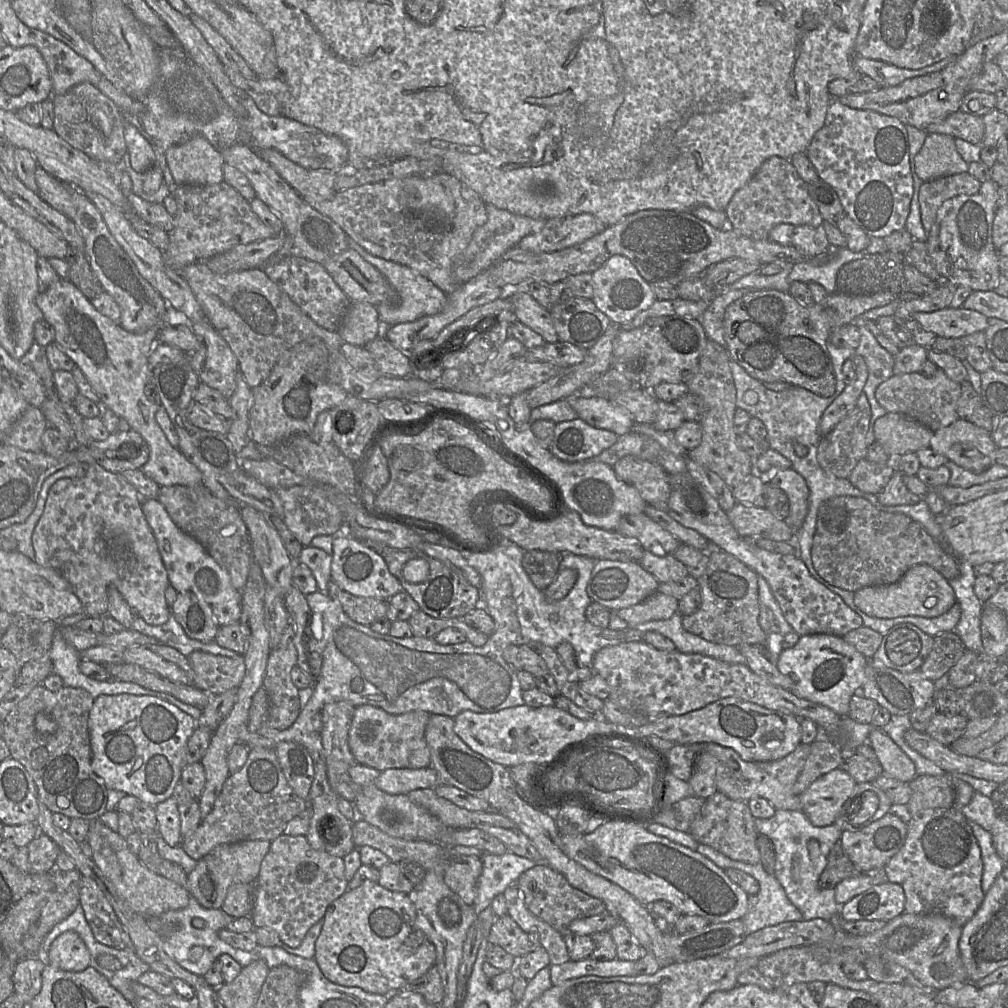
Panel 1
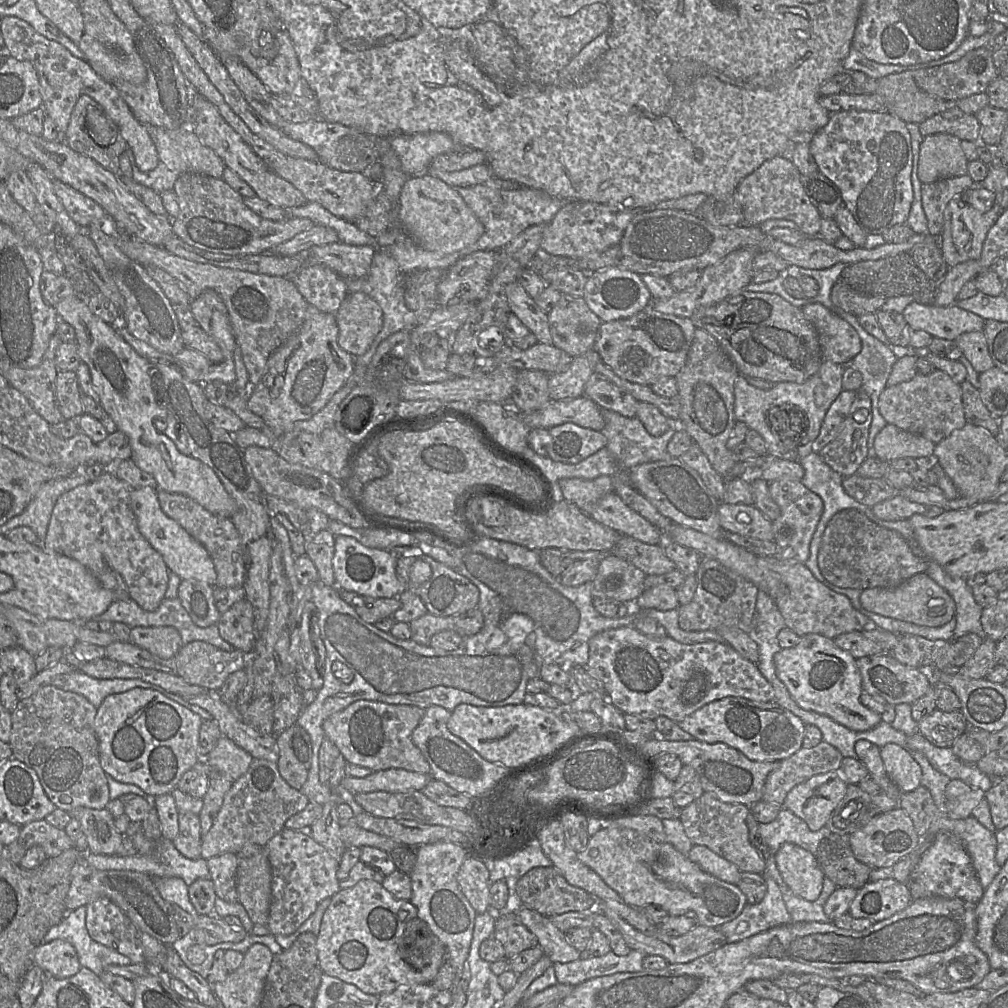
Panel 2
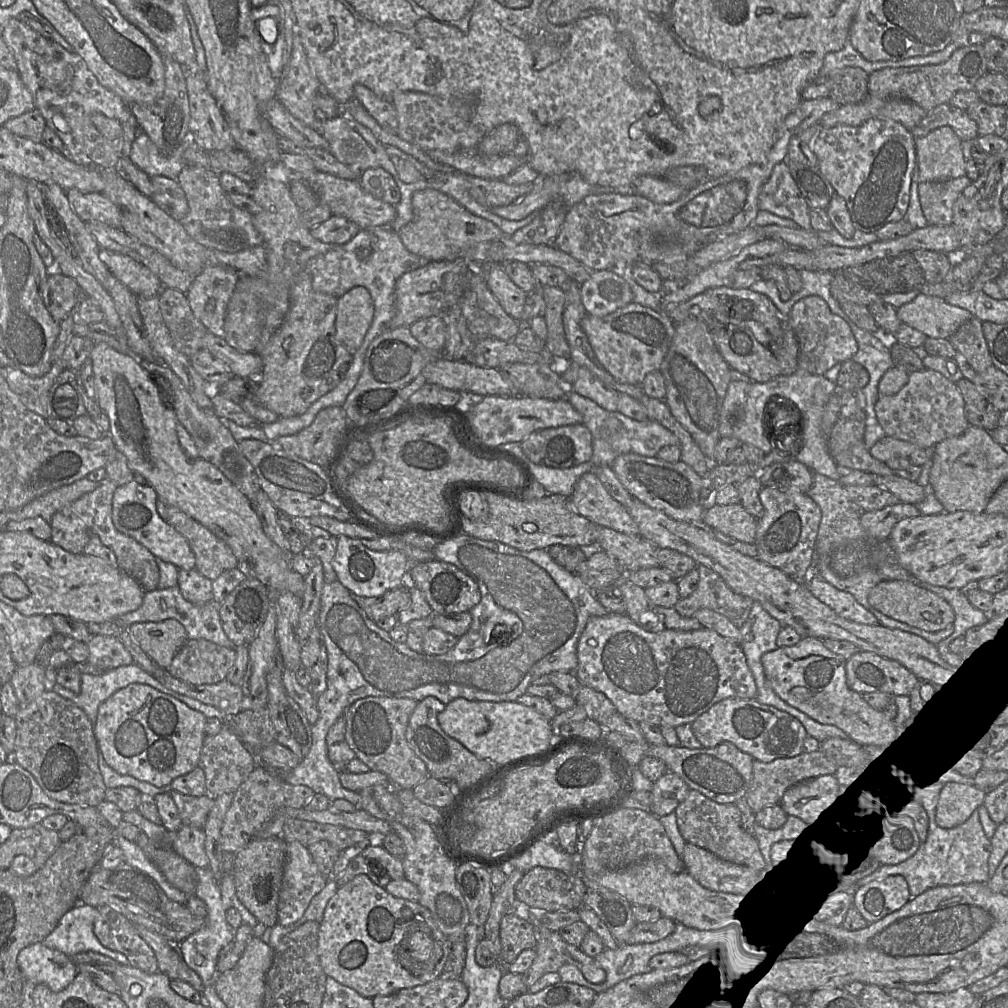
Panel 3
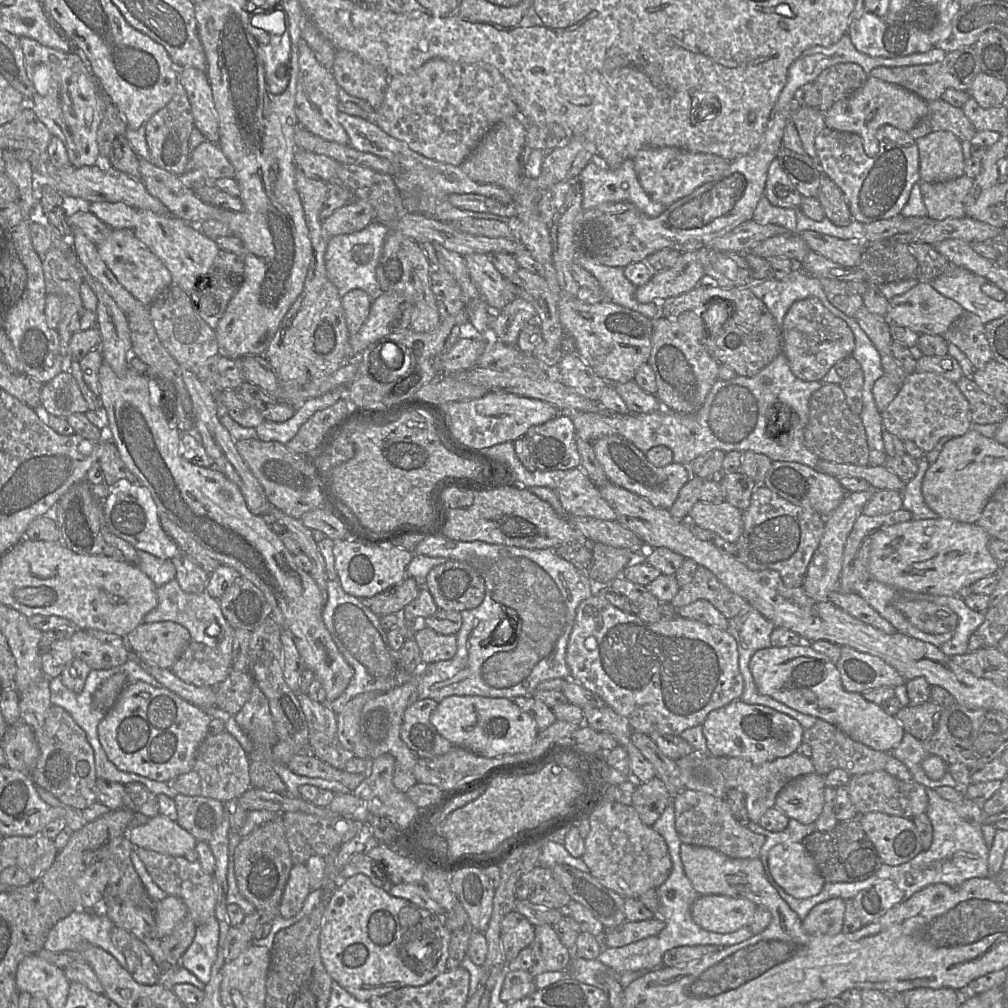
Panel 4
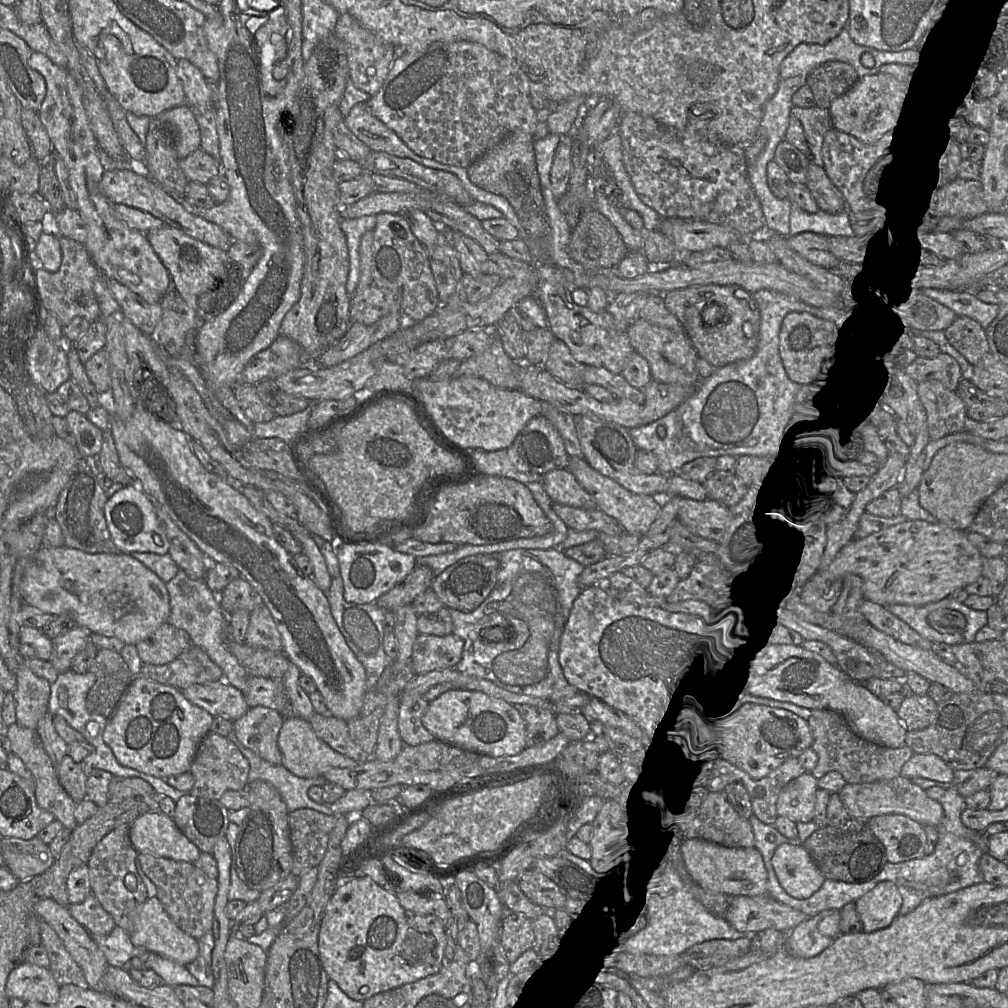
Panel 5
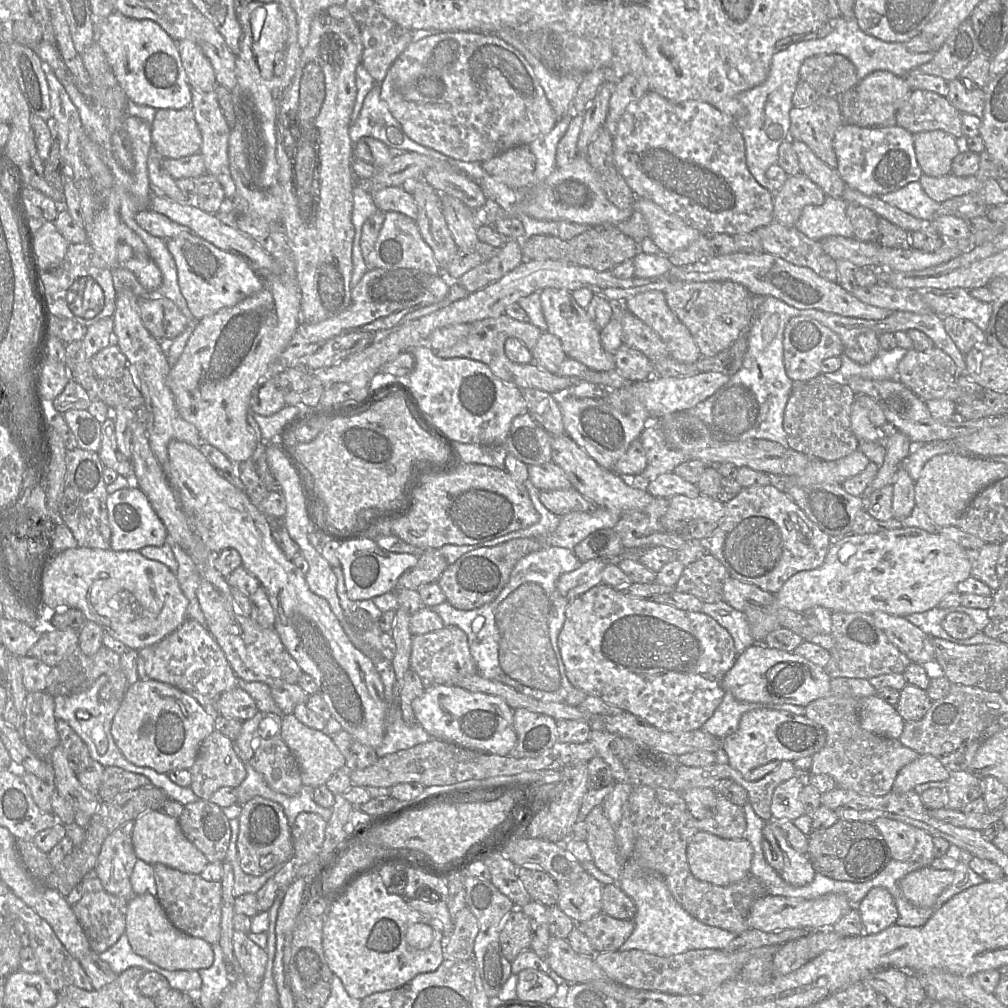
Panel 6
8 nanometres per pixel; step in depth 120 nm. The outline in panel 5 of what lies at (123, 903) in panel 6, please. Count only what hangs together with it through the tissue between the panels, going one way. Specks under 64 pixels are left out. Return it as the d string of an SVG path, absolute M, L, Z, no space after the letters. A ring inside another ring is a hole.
M92 893L82 903L71 904L68 908L72 917L84 926L90 935L105 936L116 927L113 917Z

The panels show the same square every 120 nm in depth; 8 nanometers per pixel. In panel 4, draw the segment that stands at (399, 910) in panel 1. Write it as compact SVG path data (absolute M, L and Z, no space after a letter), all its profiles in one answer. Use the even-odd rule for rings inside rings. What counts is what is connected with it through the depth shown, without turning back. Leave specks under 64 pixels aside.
M356 874L344 882L339 887L336 887L331 894L327 903L326 909L322 916L322 927L319 936L319 951L322 963L333 981L337 982L349 994L359 1001L369 1001L373 997L383 996L391 991L402 987L423 986L432 981L439 974L445 972L446 962L449 952L450 934L444 925L442 915L437 915L428 910L422 909L410 901L403 898L391 896L388 892L375 886L371 880L364 874Z

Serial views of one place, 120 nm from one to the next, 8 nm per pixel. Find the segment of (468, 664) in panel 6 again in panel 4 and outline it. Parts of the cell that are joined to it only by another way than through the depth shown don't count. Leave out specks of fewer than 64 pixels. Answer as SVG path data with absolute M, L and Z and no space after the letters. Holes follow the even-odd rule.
M411 624L411 626L423 664L445 661L454 657L457 651L456 635L438 634L419 624Z

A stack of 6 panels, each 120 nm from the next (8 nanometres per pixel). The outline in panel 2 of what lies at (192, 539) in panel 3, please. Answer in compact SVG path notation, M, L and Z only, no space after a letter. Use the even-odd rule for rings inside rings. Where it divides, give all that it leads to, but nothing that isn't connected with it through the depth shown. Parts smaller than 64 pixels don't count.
M157 489L157 499L163 513L176 521L190 536L204 546L216 571L214 587L239 588L244 583L244 560L241 537L230 518L212 514L193 499L179 493Z

